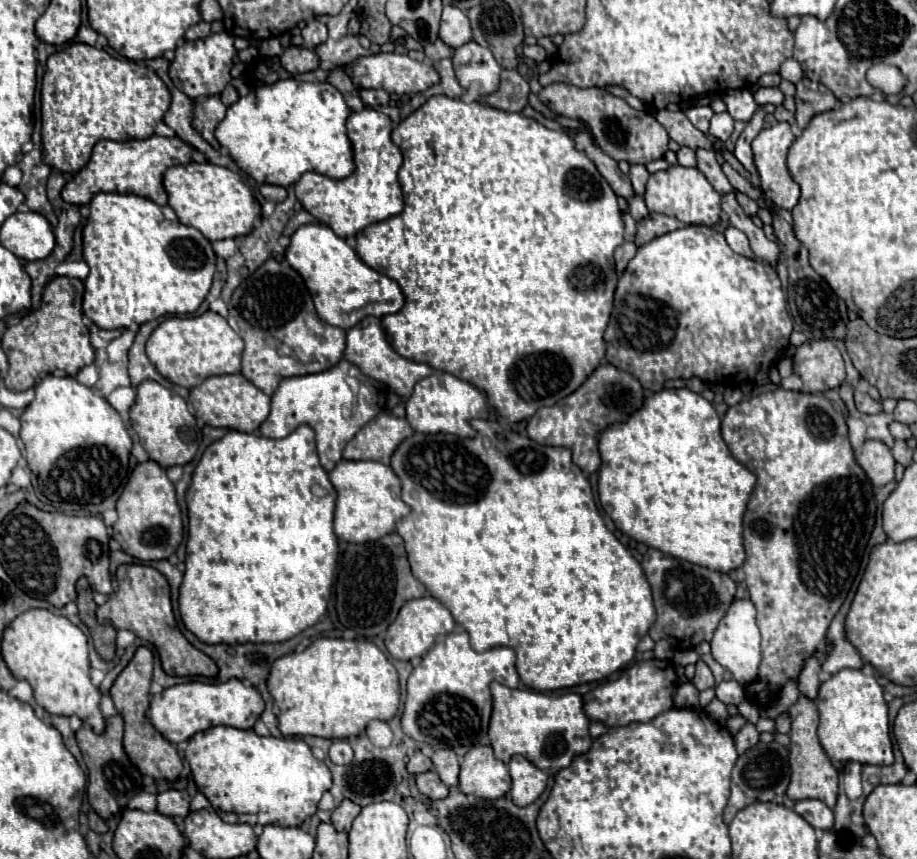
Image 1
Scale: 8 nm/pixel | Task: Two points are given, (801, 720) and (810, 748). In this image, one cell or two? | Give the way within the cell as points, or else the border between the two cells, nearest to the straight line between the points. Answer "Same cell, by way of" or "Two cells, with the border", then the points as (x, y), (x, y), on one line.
Same cell, by way of (798, 732)

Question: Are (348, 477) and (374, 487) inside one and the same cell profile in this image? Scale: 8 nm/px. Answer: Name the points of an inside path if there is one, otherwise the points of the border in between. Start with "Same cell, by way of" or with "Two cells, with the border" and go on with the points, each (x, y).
Same cell, by way of (361, 487)

